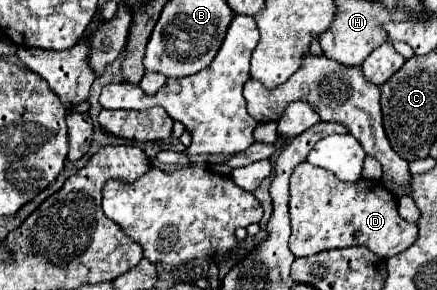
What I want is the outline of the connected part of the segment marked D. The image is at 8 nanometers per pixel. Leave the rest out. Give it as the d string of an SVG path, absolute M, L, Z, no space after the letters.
M303 161L293 169L289 185L289 249L295 257L307 257L335 247L363 245L375 255L389 259L415 243L417 227L399 217L395 197L379 181L361 179L359 183L343 183L329 171Z

